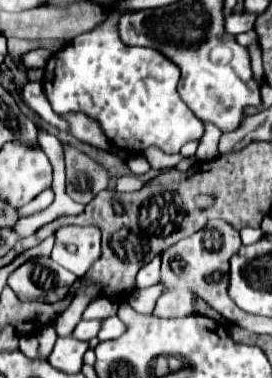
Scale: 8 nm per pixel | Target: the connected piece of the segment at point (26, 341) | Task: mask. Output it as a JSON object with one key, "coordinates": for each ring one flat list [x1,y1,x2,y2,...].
{"coordinates":[[21,336,19,338,19,350,25,352,27,358,39,358,37,346,39,346,39,342,37,342,35,336]]}

